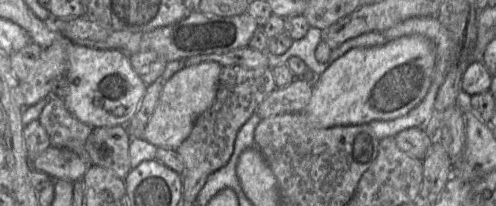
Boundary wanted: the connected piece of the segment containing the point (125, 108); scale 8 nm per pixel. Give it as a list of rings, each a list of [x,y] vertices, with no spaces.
[[[70,42],[67,45],[69,93],[64,98],[68,111],[91,127],[113,127],[129,121],[136,113],[147,85],[132,68],[129,55],[115,49],[96,49]]]

